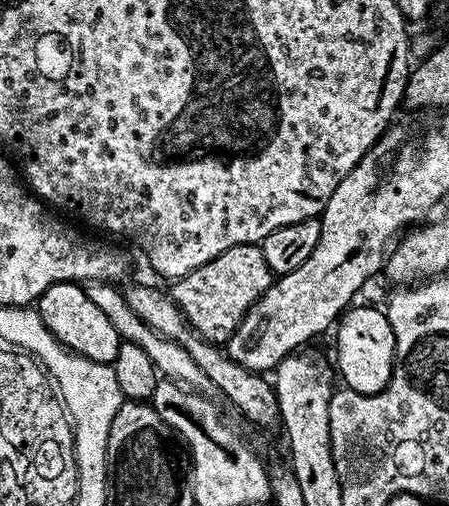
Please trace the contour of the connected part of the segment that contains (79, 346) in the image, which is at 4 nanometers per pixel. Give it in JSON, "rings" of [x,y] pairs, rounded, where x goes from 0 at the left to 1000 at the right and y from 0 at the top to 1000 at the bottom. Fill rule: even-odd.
{"rings":[[[118,561],[82,591],[82,611],[91,632],[100,632],[100,648],[118,656],[118,664],[138,684],[209,715],[254,717],[269,674],[267,660],[243,636],[243,626],[198,593],[176,561]]]}

